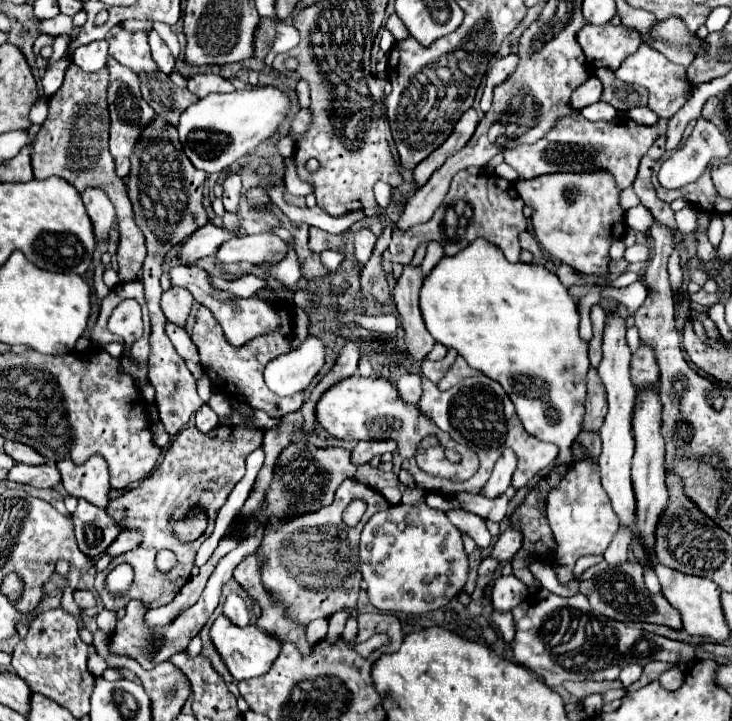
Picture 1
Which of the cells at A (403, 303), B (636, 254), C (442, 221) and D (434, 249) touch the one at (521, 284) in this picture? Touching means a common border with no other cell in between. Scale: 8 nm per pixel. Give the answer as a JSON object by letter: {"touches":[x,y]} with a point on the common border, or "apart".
{"A":{"touches":[422,316]},"B":"apart","C":{"touches":[487,242]},"D":{"touches":[432,268]}}

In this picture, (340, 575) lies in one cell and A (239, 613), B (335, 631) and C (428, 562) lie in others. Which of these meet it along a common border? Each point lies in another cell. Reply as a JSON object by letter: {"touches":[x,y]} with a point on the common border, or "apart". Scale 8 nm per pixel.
{"A":"apart","B":{"touches":[340,610]},"C":{"touches":[360,538]}}

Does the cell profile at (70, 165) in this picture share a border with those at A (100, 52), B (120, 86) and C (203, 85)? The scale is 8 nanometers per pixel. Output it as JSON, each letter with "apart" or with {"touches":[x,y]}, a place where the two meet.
{"A":{"touches":[84,70]},"B":{"touches":[109,126]},"C":"apart"}

